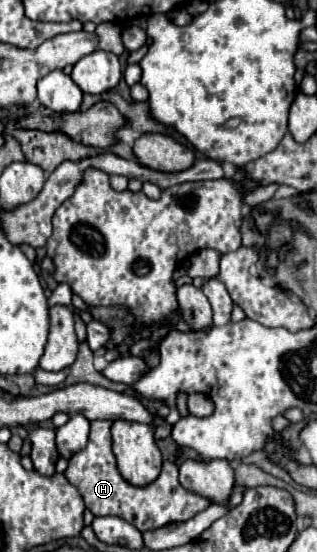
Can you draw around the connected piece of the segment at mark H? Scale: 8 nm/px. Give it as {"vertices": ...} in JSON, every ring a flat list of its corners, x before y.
{"vertices":[[93,421,87,447,69,459,69,467,65,471,65,477,69,479,69,483,73,483,79,489,79,493,85,501,85,507,95,517,115,515,115,517,121,517,123,521,131,523,139,531,151,531,151,529,159,529,159,527,165,527,171,523,189,521,199,511,209,507,209,501,205,497,193,495,191,491,185,491,181,487,179,467,171,461,163,463,161,475,149,487,129,485,117,471,115,455,111,451,111,425,113,425,111,421]]}

